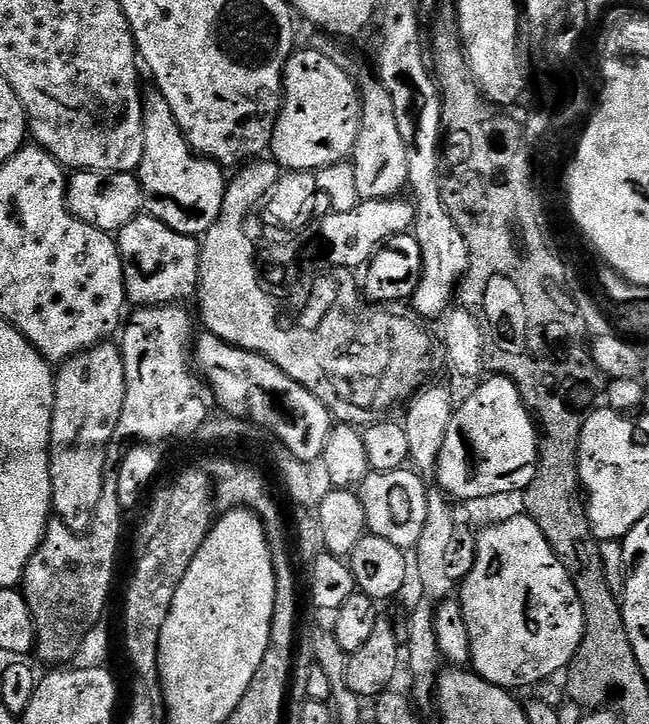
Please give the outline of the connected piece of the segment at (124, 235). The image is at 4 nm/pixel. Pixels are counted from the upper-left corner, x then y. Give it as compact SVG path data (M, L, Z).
M141 214L120 229L116 241L123 262L125 295L133 305L177 303L197 293L200 244L195 237L178 234L153 216Z

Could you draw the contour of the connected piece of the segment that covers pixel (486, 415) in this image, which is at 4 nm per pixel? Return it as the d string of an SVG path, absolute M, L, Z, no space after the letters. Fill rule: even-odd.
M491 375L461 406L457 407L447 428L437 464L437 487L453 499L469 502L502 494L521 493L536 476L539 459L539 435L533 417L525 406L517 386L505 376Z

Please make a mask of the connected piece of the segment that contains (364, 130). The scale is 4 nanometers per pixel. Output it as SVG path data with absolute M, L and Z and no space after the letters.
M379 82L363 85L362 119L360 132L352 147L350 157L352 165L352 183L356 186L357 197L363 200L382 200L395 197L405 191L408 182L408 151L406 142L398 130L396 111L390 94Z

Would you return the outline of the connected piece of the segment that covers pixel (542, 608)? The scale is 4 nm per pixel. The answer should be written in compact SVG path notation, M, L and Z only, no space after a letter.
M527 514L500 520L489 528L479 529L476 536L476 561L458 588L458 603L466 618L470 634L471 671L499 688L528 688L555 672L563 673L571 664L584 637L582 602L566 574L566 566L558 562L546 534L538 530Z

